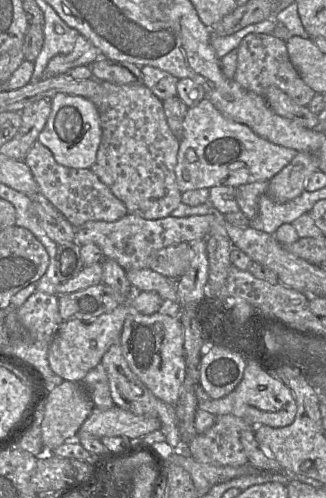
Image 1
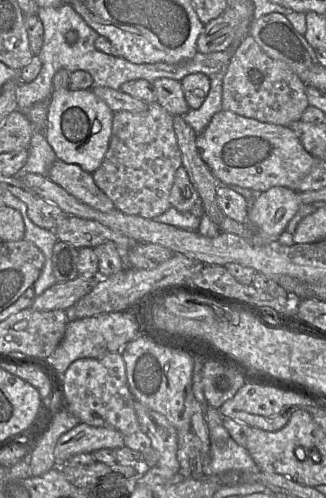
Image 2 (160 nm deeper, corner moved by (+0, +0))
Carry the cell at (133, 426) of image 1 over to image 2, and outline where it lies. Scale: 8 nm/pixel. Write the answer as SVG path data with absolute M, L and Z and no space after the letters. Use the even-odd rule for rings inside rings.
M79 423L63 434L54 449L56 466L79 453L92 453L102 448L118 449L124 446L123 435L114 428L95 427Z

